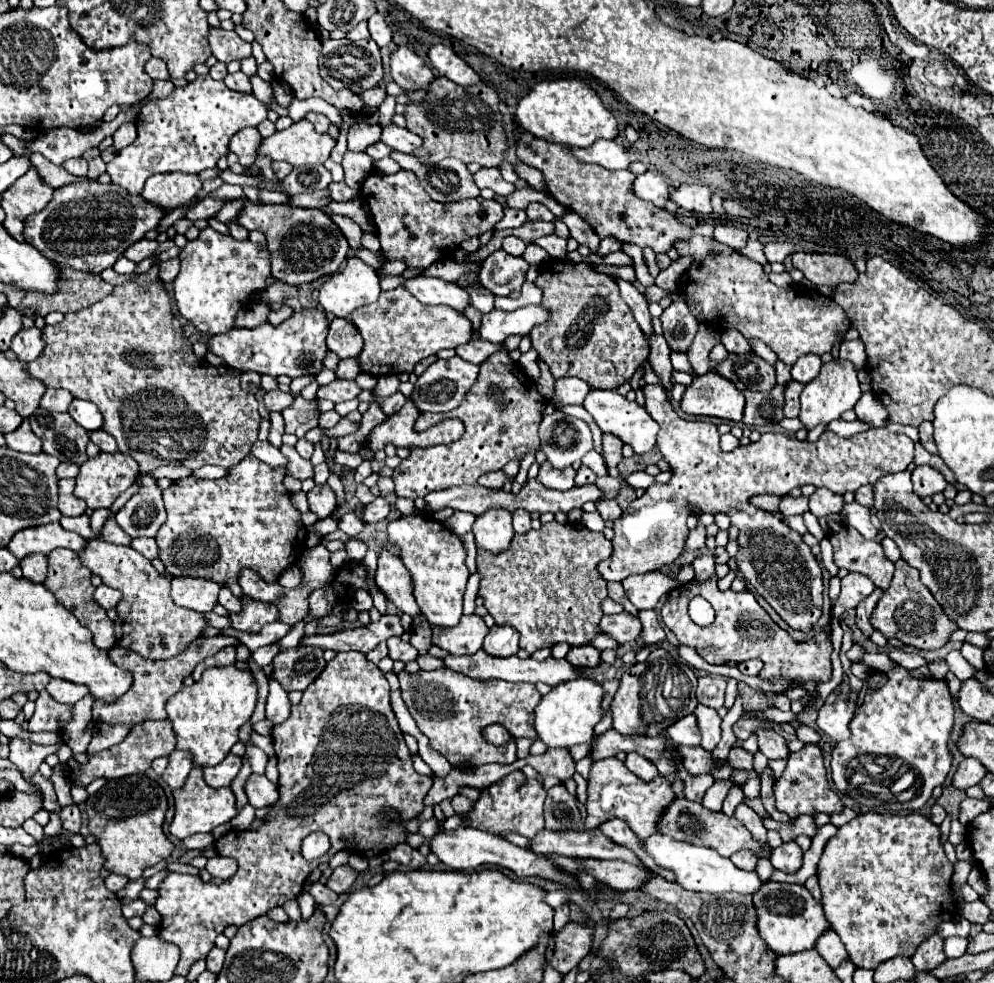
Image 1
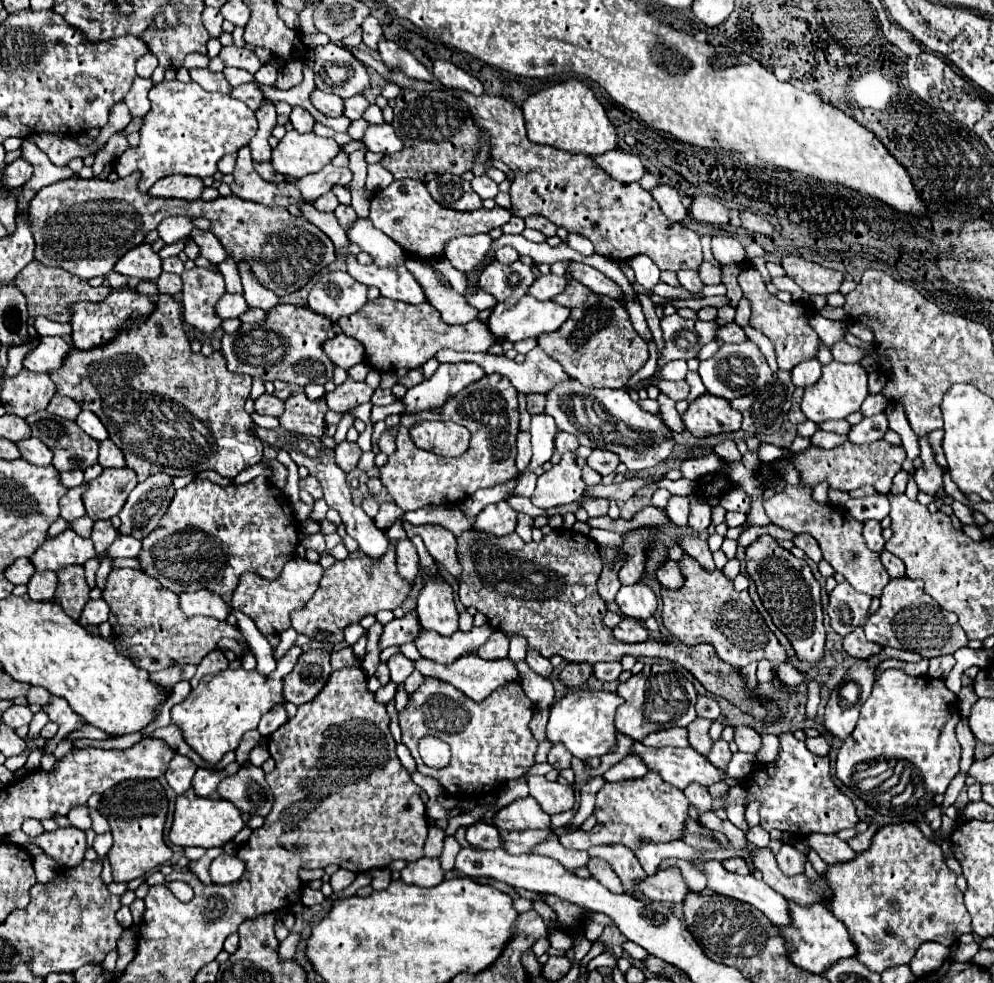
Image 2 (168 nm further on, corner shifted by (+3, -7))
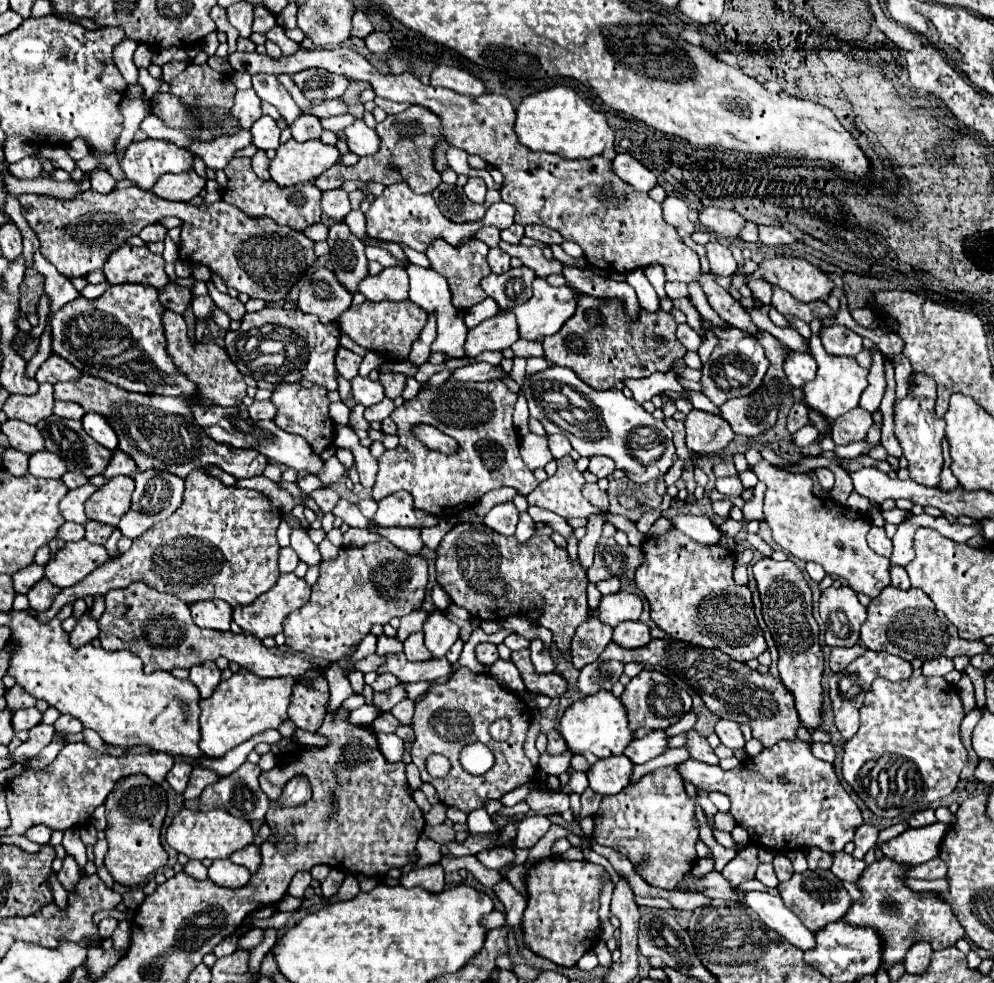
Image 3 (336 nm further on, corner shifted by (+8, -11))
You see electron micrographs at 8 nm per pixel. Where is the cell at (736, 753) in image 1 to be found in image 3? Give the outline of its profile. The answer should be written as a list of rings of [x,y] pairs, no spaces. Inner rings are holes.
[[[694,728],[686,732],[686,744],[684,746],[690,752],[692,760],[698,760],[698,762],[704,762],[704,764],[718,764],[718,756],[708,746],[706,738],[700,732],[696,732]]]

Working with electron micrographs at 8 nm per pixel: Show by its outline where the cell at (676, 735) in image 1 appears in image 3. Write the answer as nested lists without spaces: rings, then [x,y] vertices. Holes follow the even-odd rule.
[[[654,730],[648,736],[634,740],[626,748],[624,756],[628,760],[632,760],[632,764],[644,764],[644,762],[660,756],[664,750],[666,750],[666,734],[662,730]]]

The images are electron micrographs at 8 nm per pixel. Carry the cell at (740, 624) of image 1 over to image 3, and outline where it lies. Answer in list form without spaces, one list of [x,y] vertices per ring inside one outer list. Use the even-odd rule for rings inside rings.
[[[672,528],[668,534],[660,538],[646,538],[642,544],[642,552],[644,552],[644,564],[636,568],[634,582],[636,582],[636,588],[646,596],[650,604],[652,620],[670,638],[682,640],[694,646],[718,648],[726,652],[728,656],[734,656],[734,660],[742,660],[742,662],[748,662],[750,658],[758,658],[760,652],[766,650],[766,640],[754,616],[752,592],[748,586],[736,584],[732,576],[736,552],[724,548],[720,542],[700,544],[676,528]]]

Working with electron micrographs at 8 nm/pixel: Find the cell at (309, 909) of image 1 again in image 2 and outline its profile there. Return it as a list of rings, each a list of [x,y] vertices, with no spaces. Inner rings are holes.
[[[289,934],[283,942],[281,942],[281,948],[279,948],[279,954],[281,958],[293,958],[295,952],[297,952],[297,944],[301,940],[301,934]]]

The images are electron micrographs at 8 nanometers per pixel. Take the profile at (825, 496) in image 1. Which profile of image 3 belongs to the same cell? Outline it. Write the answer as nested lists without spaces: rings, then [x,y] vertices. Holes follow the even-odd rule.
[[[816,468],[816,476],[818,476],[824,492],[828,492],[834,486],[834,474],[832,474],[832,470],[828,470],[828,468]]]

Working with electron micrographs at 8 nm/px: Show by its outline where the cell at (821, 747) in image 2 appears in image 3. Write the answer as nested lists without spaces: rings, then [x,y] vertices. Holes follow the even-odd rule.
[[[812,742],[812,750],[814,750],[814,756],[820,758],[820,760],[824,760],[824,762],[834,762],[834,758],[836,758],[836,752],[834,752],[832,744]]]

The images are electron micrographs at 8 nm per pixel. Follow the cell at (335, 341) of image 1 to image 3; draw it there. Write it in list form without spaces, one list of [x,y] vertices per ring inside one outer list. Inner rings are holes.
[[[342,346],[338,348],[338,352],[336,352],[336,370],[342,378],[352,380],[358,374],[360,362],[362,362],[362,356],[358,356],[358,354],[342,348]]]

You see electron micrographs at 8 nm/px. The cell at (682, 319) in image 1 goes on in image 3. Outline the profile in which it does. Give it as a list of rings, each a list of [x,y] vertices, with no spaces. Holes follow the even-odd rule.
[[[680,324],[676,336],[678,336],[678,340],[686,346],[686,350],[698,350],[700,344],[702,344],[700,336],[698,336],[698,334],[688,326],[688,324]]]

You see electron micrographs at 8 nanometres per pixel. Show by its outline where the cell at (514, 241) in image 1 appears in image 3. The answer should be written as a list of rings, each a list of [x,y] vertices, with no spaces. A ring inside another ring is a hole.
[[[490,248],[488,254],[488,266],[494,274],[504,274],[510,268],[510,256],[506,256],[500,248]]]

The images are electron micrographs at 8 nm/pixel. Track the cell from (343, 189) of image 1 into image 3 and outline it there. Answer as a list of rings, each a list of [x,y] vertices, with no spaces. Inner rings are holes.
[[[336,222],[328,234],[330,262],[338,282],[348,290],[356,292],[358,284],[368,276],[368,258],[364,254],[364,244],[352,236],[344,222]]]

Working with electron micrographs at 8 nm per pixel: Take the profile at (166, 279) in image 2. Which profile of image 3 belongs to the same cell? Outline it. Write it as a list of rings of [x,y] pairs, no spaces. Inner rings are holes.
[[[172,282],[160,292],[160,302],[164,304],[166,310],[176,312],[176,314],[184,314],[188,304],[192,302],[192,294],[188,288],[182,288],[180,284]]]

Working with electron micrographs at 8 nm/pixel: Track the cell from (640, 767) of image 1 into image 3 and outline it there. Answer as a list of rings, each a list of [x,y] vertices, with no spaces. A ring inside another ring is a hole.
[[[614,756],[596,760],[586,772],[590,788],[602,796],[618,794],[628,786],[628,778],[632,774],[632,762],[626,756]]]

